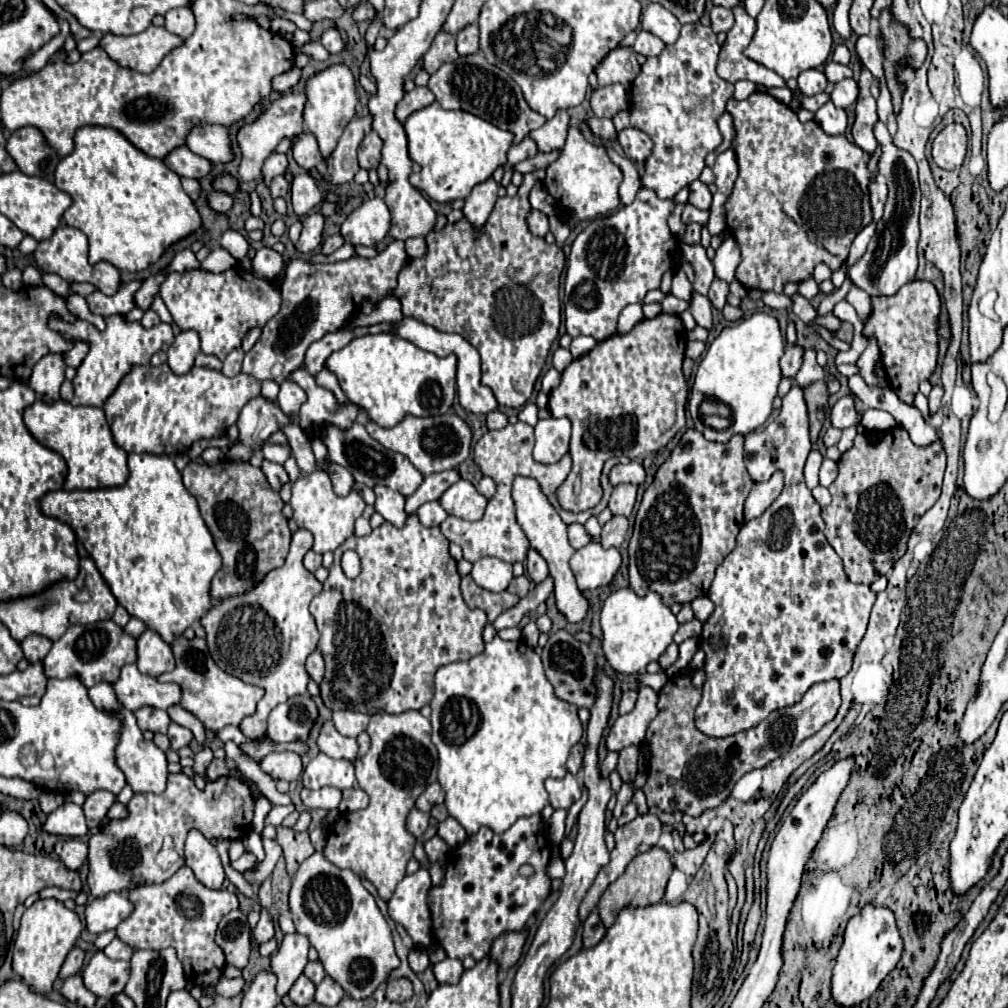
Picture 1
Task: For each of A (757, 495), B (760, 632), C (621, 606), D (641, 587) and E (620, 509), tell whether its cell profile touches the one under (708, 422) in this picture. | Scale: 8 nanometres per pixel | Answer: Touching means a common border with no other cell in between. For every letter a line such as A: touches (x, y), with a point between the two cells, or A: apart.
A: apart
B: touches (756, 429)
C: apart
D: touches (718, 441)
E: apart

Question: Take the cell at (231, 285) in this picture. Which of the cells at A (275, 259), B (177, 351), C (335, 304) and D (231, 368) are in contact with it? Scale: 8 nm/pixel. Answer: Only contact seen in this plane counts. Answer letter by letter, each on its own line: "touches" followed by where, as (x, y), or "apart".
A: touches (262, 277)
B: touches (197, 333)
C: touches (277, 310)
D: touches (231, 351)

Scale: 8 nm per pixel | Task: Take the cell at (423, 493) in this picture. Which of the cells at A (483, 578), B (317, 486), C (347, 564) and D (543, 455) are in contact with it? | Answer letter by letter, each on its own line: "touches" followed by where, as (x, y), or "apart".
A: apart
B: apart
C: apart
D: apart

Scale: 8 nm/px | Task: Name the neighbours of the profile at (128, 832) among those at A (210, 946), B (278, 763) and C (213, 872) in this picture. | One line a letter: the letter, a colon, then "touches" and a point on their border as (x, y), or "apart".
A: touches (157, 883)
B: apart
C: touches (187, 836)

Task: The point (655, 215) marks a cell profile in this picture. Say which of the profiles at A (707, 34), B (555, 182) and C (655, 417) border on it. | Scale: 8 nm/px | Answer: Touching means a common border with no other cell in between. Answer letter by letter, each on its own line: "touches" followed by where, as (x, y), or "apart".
A: touches (655, 193)
B: touches (603, 214)
C: touches (607, 336)

